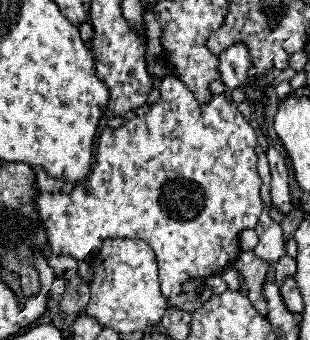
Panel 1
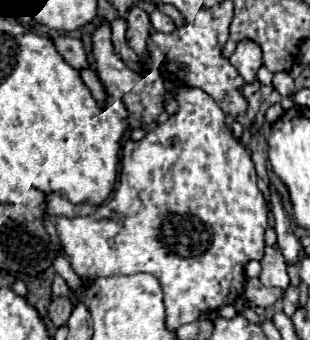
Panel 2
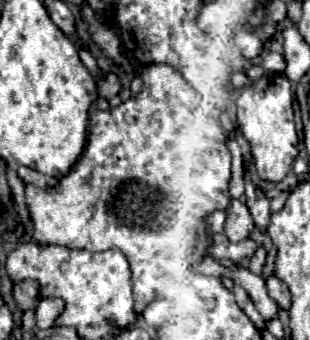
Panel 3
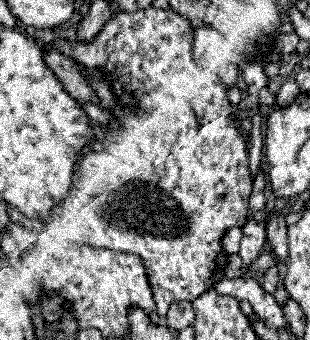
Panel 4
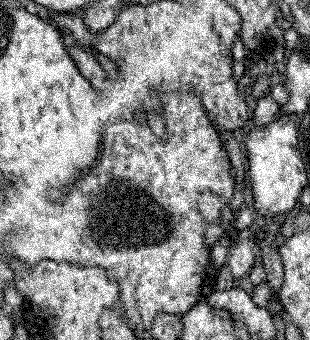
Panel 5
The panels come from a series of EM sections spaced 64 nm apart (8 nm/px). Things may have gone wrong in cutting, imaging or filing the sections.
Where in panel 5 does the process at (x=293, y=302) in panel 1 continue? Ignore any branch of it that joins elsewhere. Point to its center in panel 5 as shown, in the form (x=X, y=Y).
(x=296, y=339)

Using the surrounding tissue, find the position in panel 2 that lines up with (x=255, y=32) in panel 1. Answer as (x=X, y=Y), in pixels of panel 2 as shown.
(x=265, y=37)

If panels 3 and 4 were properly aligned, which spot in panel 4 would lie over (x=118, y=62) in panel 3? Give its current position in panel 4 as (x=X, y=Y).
(x=115, y=102)

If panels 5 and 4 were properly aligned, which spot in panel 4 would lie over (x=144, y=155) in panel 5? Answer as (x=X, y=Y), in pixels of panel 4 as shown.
(x=130, y=164)

